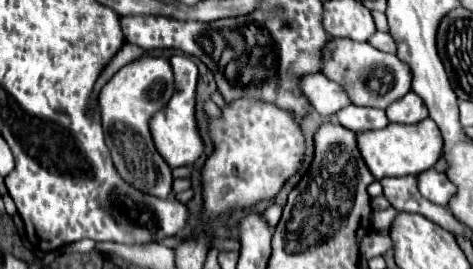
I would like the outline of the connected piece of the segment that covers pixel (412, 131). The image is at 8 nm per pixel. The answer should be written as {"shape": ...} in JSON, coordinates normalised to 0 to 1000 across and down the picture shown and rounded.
{"shape":[[[901,439],[875,468],[871,461],[820,461],[808,483],[765,491],[765,498],[757,498],[757,550],[761,550],[761,580],[770,587],[774,617],[782,617],[791,669],[808,669],[820,654],[884,654],[888,639],[896,639],[901,625],[913,625],[926,602],[926,587],[934,572],[934,506],[930,506],[918,446]]]}

